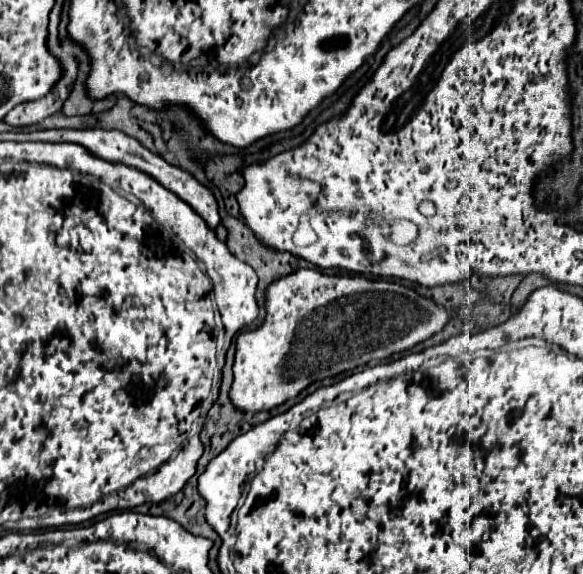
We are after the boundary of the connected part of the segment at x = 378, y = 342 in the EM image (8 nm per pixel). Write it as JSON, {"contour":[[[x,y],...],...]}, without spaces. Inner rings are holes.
{"contour":[[[297,269],[291,277],[281,277],[267,289],[267,317],[265,323],[237,337],[235,353],[235,381],[231,387],[231,401],[237,409],[263,411],[285,403],[299,395],[309,383],[355,369],[369,361],[387,359],[393,353],[411,349],[413,345],[429,339],[441,331],[449,321],[449,309],[441,307],[425,297],[419,297],[413,289],[403,287],[397,281],[367,279],[367,277],[337,277],[325,275],[317,269]]]}

